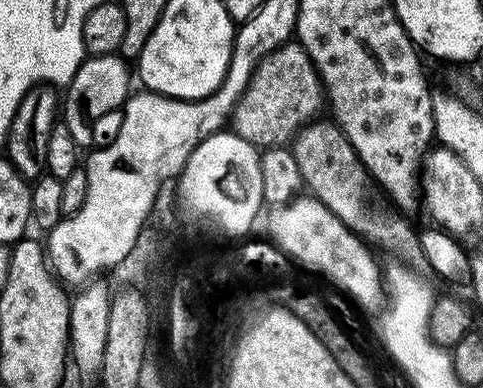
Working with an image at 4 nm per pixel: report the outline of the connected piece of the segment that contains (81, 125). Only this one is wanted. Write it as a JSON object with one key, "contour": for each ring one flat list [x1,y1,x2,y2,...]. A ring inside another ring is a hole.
{"contour":[[121,55,112,56,87,56,76,74,70,79,68,91,64,96,62,108,62,122,68,130,77,149,89,149,93,145,94,134,89,124,92,120,98,120,110,112,117,113,125,105,131,95,130,76,132,80,132,68]]}

